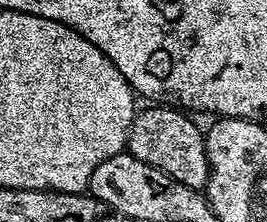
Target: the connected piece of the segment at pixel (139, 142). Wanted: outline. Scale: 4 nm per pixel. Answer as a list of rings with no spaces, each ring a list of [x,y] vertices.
[[[153,104],[136,115],[129,129],[127,153],[151,168],[159,168],[167,176],[187,184],[187,188],[204,191],[209,185],[209,161],[205,151],[205,135],[202,127],[192,122],[188,113],[168,104]]]

